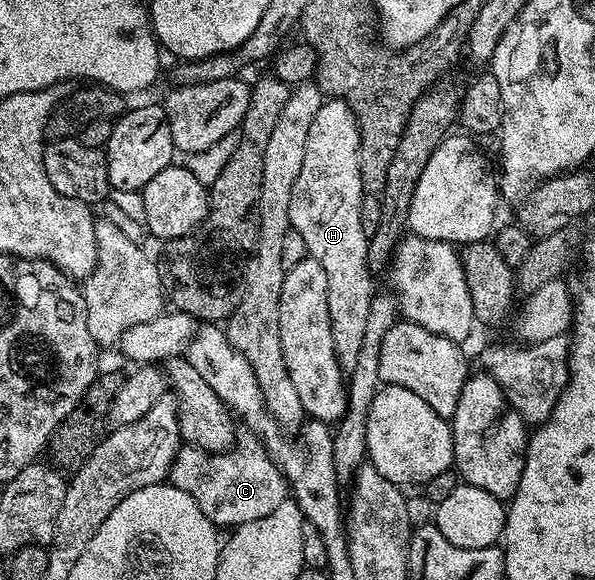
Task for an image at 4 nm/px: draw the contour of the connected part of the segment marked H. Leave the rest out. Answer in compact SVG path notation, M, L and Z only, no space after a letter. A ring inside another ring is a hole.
M328 98L317 109L313 125L309 125L309 137L305 141L305 161L301 161L301 173L293 181L293 193L289 197L289 221L291 229L301 233L308 256L325 269L327 300L329 301L329 325L333 329L333 345L337 361L344 372L350 373L357 365L357 353L365 337L365 324L369 318L369 301L373 294L373 276L366 265L368 235L361 229L361 201L363 174L359 168L359 123L343 99Z

